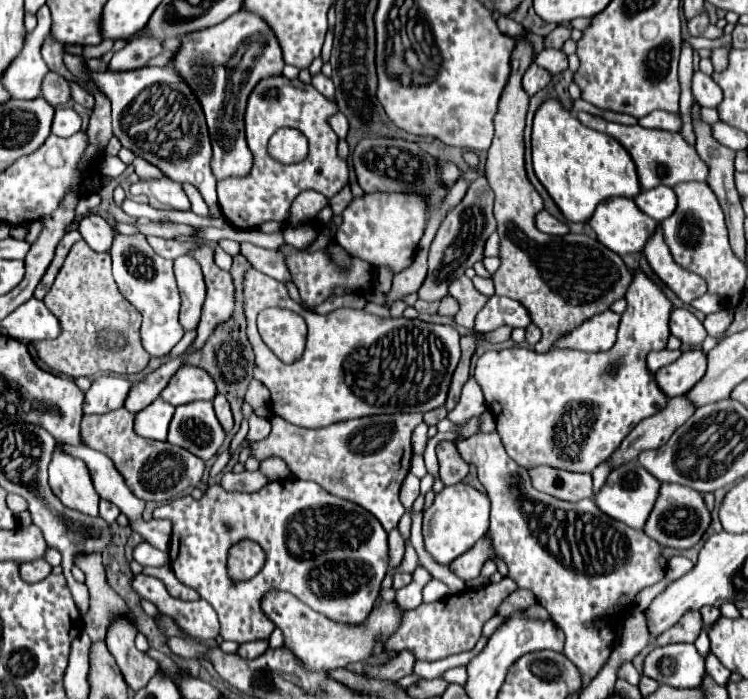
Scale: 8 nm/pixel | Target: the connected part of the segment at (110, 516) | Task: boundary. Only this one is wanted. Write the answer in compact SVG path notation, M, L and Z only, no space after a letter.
M100 500L100 516L102 516L108 524L112 524L119 515L120 510L118 510L118 506L114 506L114 504L106 502L106 500Z

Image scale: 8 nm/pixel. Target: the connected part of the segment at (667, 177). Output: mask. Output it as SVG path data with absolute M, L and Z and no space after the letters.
M578 112L578 120L588 128L594 128L598 132L604 132L604 134L616 138L630 152L630 156L636 164L636 170L638 170L642 190L652 190L654 186L670 186L672 188L680 182L706 182L708 180L706 162L702 162L702 158L698 156L694 146L690 142L686 142L680 132L644 128L640 124L624 126L624 124L616 124L616 122L608 122L604 118L592 116L588 112Z

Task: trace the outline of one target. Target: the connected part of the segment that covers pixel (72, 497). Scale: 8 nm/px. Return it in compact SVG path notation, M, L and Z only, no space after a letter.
M58 444L50 462L50 488L74 510L88 516L98 516L98 492L92 486L90 472L80 458L70 458Z

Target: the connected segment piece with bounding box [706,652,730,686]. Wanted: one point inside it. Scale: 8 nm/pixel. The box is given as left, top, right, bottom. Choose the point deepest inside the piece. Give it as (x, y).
(713, 667)

